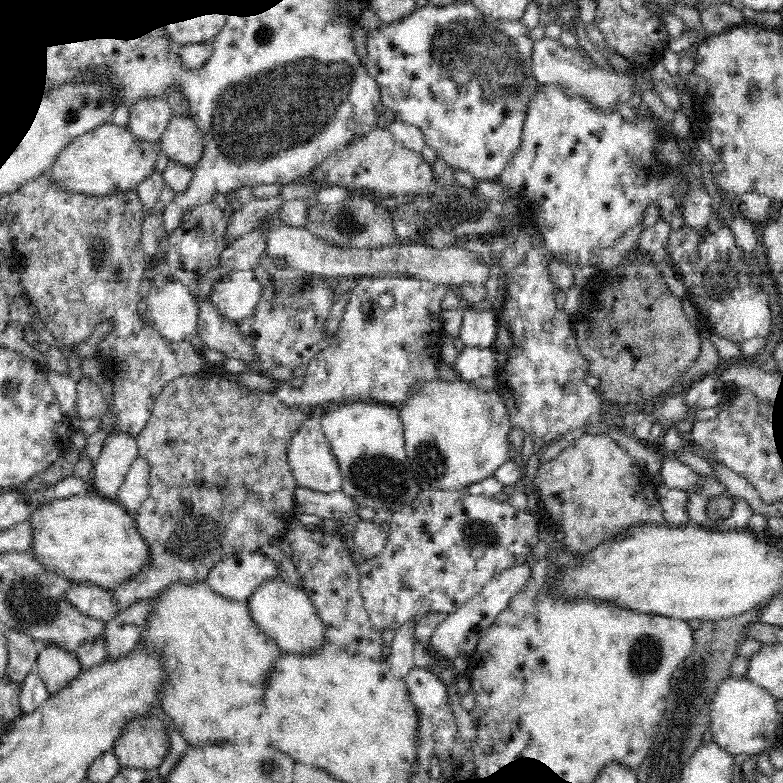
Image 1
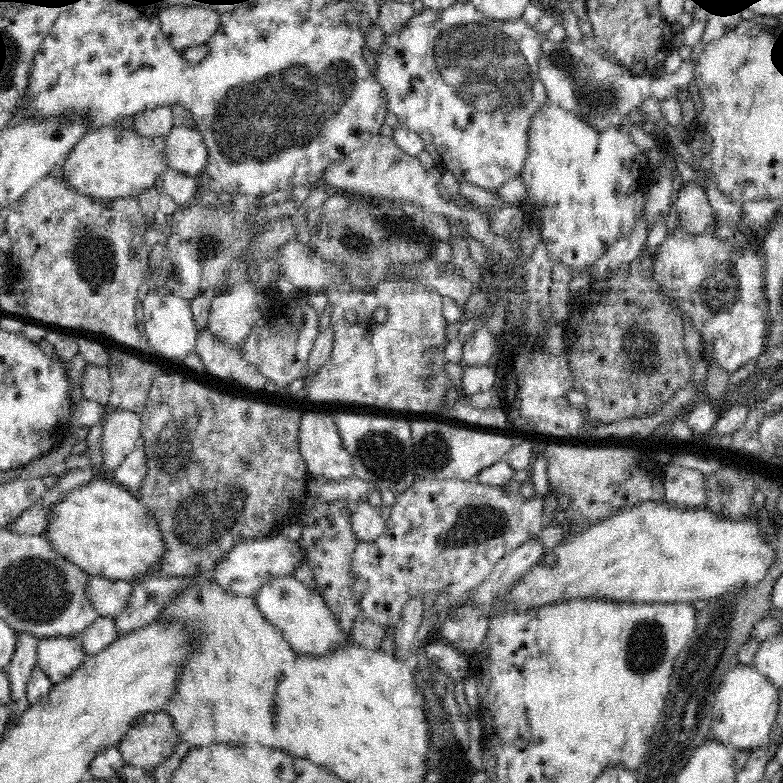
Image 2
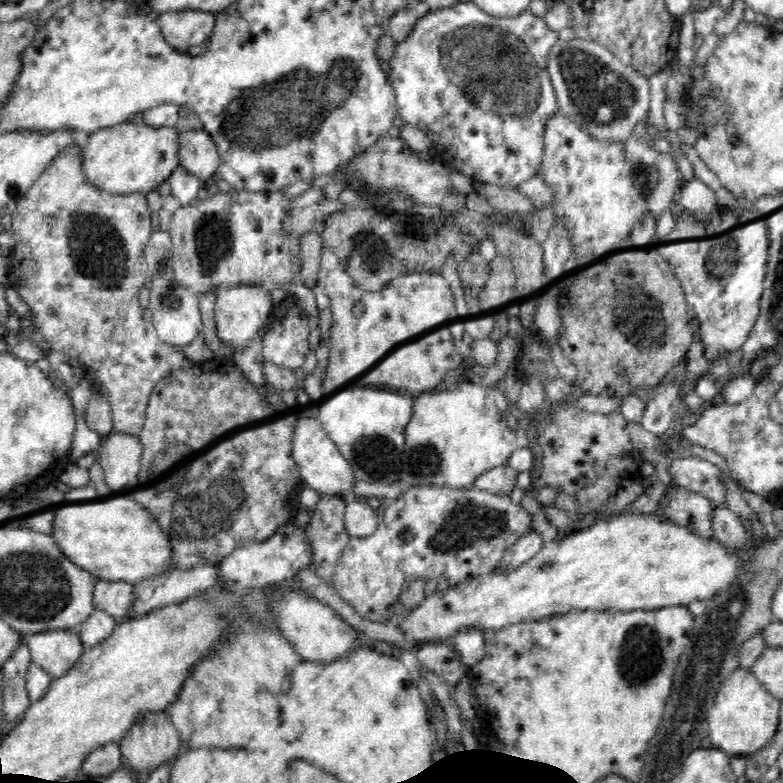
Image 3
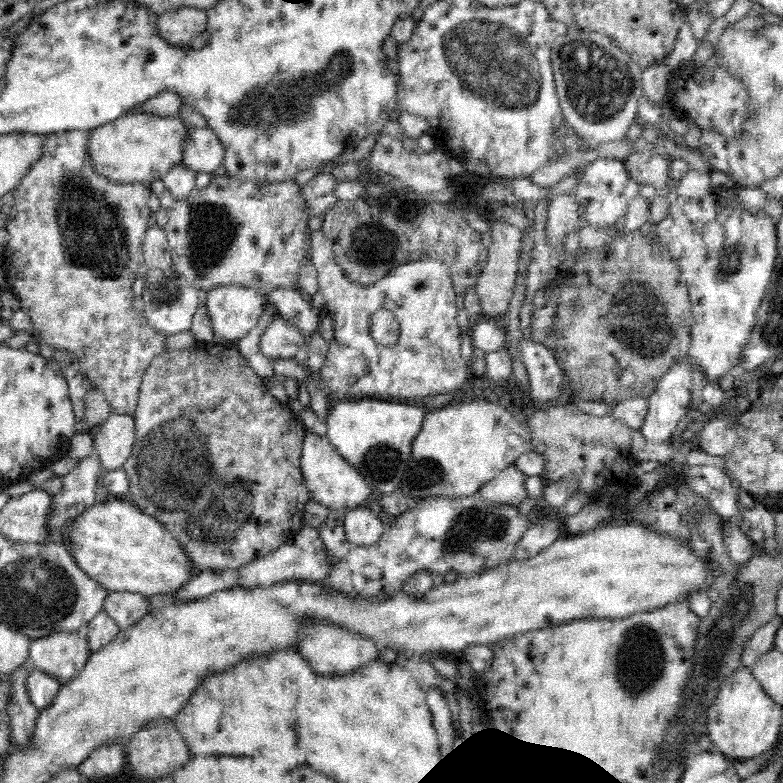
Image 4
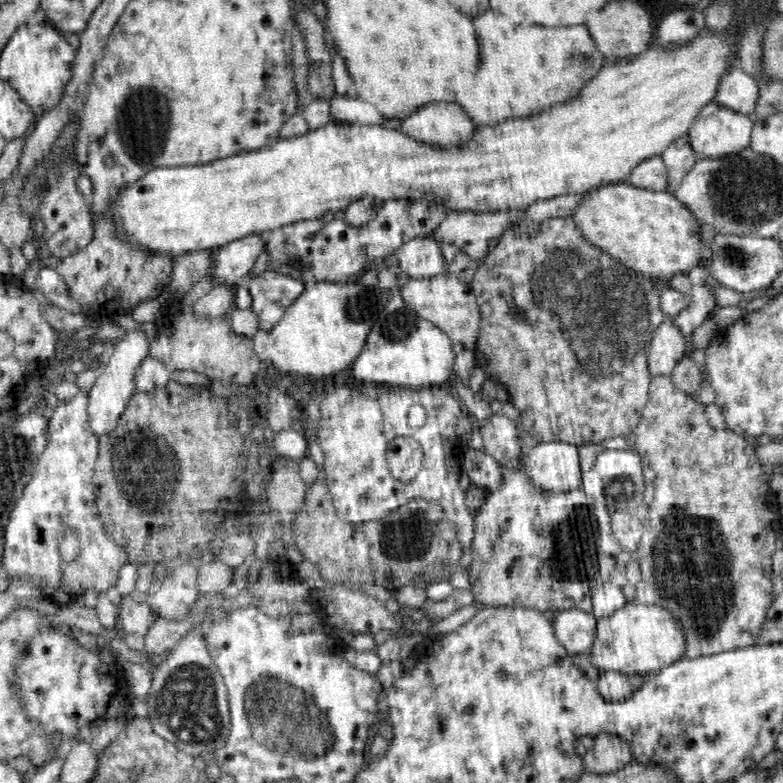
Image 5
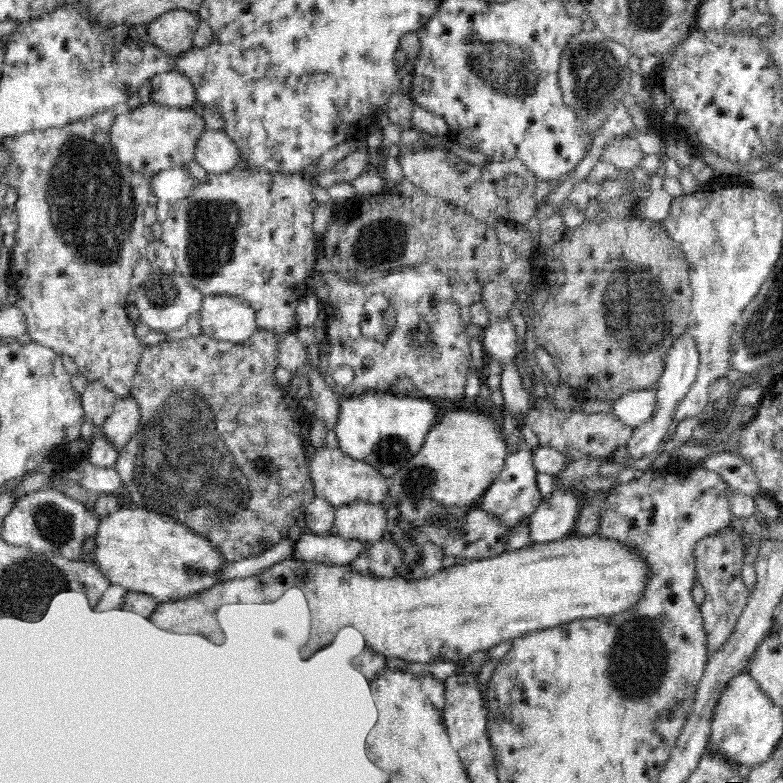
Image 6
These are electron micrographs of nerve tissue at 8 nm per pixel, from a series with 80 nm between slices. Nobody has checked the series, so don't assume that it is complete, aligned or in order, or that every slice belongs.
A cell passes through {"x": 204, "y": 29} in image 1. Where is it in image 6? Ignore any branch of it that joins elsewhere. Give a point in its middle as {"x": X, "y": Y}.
{"x": 173, "y": 35}

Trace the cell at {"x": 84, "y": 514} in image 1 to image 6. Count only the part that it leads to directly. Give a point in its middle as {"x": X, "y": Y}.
{"x": 147, "y": 553}

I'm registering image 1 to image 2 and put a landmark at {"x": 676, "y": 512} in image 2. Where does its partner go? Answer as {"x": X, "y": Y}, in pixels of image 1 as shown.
{"x": 672, "y": 531}

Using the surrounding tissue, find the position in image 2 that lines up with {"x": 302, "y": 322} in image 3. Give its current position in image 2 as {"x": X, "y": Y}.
{"x": 294, "y": 331}

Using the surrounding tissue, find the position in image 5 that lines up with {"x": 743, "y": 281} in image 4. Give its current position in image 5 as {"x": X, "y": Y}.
{"x": 40, "y": 503}

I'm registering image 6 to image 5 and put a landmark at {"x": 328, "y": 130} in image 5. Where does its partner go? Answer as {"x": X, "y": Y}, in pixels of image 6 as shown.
{"x": 454, "y": 653}

